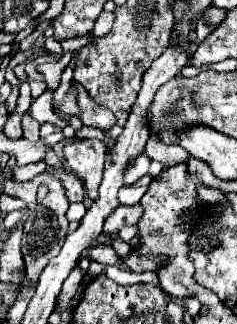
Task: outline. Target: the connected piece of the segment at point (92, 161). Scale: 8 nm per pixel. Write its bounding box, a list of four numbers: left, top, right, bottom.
[63,139,105,199]

